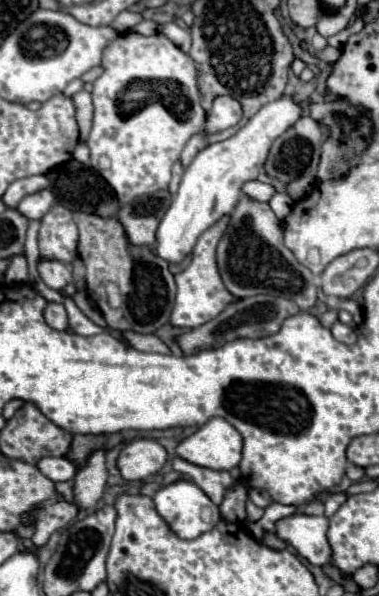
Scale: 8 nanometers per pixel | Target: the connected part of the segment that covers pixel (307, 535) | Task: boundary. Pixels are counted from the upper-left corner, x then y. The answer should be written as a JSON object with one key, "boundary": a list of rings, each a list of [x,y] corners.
{"boundary":[[[292,514],[276,522],[276,536],[286,544],[294,546],[298,556],[306,558],[314,566],[324,566],[330,562],[332,550],[326,540],[326,530],[326,516]]]}

